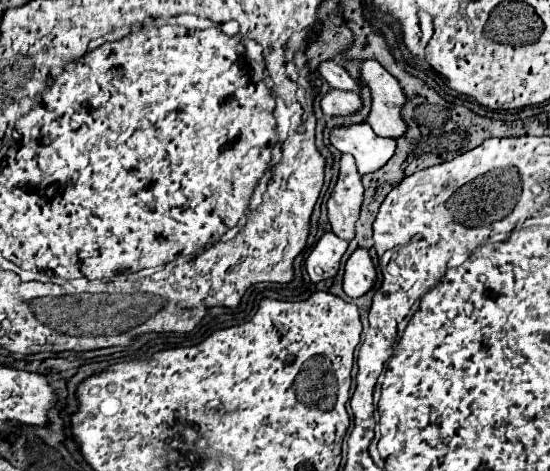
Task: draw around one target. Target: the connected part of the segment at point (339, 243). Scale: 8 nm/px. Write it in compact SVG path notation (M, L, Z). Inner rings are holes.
M326 233L306 259L306 271L314 283L332 279L340 269L340 259L348 249L348 241L338 239L334 233Z

